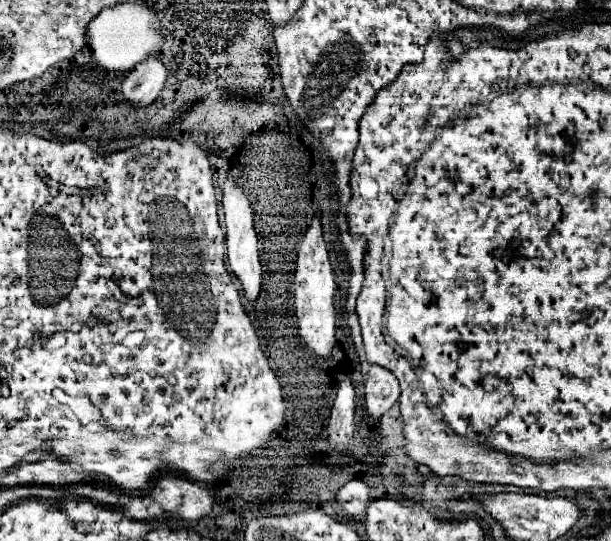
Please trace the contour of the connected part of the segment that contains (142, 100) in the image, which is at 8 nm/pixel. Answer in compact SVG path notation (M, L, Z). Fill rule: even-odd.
M148 57L136 65L122 81L124 99L136 107L148 107L162 91L166 75L166 67L156 57Z

